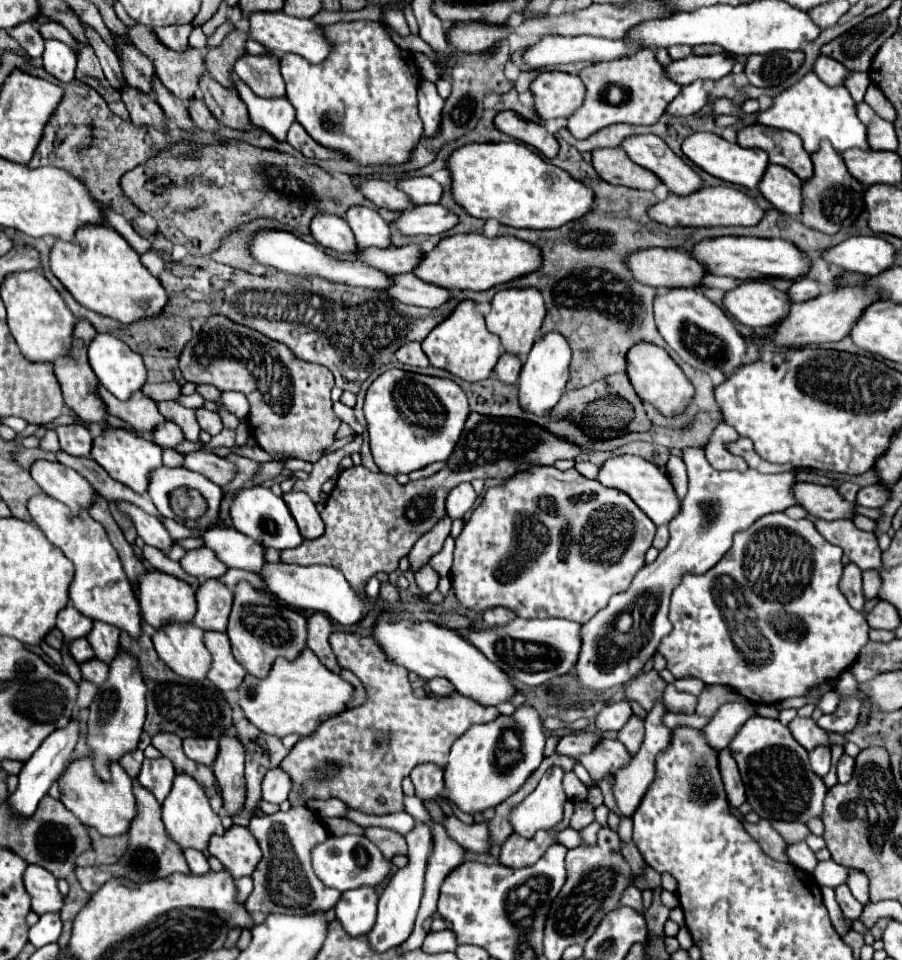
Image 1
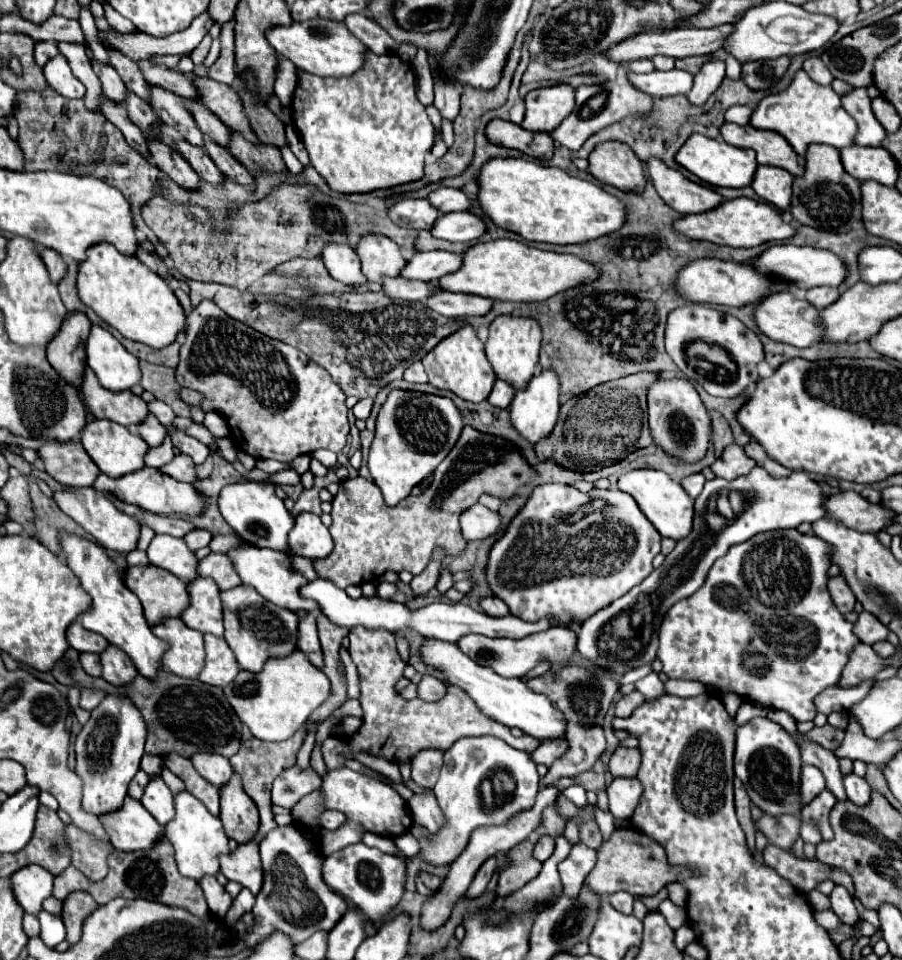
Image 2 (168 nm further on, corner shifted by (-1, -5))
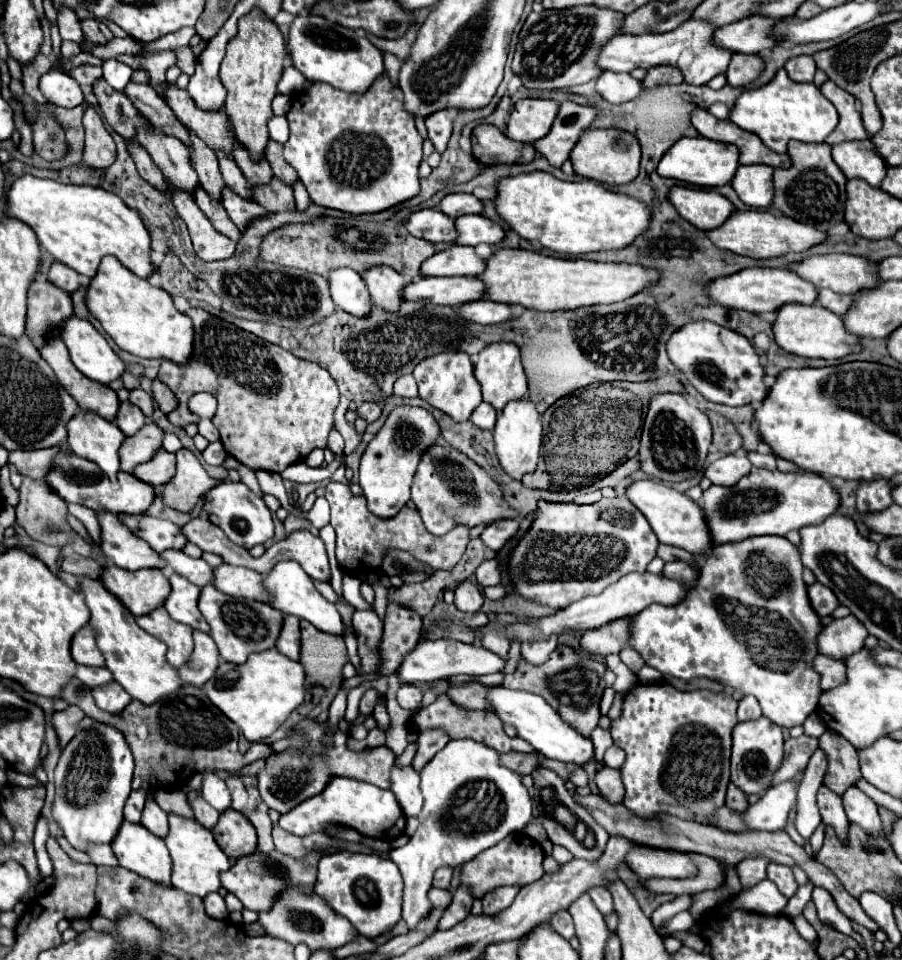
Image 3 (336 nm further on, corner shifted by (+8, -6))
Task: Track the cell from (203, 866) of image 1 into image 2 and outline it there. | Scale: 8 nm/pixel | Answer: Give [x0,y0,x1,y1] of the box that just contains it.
[201,875,231,917]

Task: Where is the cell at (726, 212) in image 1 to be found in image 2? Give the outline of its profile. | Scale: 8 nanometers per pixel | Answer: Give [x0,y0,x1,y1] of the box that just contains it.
[673,197,795,247]

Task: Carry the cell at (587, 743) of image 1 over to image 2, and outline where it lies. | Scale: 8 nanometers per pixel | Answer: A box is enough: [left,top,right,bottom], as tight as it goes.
[531,739,569,767]

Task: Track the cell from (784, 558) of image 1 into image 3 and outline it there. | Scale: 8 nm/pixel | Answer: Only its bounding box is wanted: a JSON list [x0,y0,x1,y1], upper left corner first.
[630,536,822,728]

